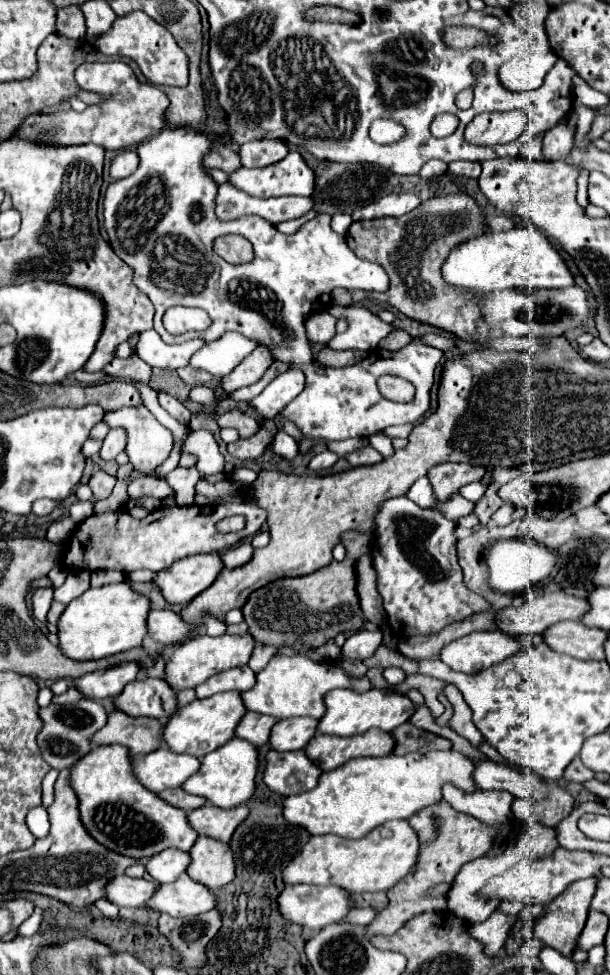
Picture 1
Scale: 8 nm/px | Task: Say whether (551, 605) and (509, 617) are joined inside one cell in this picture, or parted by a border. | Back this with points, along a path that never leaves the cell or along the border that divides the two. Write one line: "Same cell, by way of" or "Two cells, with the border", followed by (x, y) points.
Same cell, by way of (530, 612)

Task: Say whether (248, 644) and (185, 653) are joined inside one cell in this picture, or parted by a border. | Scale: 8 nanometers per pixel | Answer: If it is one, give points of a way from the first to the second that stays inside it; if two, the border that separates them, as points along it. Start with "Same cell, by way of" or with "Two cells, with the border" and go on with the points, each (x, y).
Same cell, by way of (192, 650)

